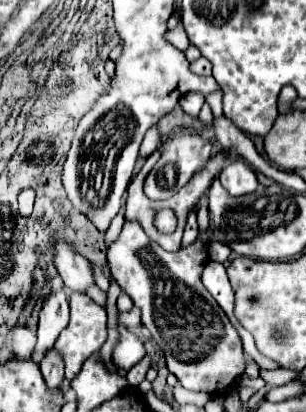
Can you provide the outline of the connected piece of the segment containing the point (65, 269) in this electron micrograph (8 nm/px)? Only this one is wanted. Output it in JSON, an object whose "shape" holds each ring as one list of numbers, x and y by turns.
{"shape":[[63,241,57,243,55,267,57,267,65,287,75,293,87,293,87,289,95,285,95,273,93,273,91,263,85,257,81,257,79,253,75,253]]}

